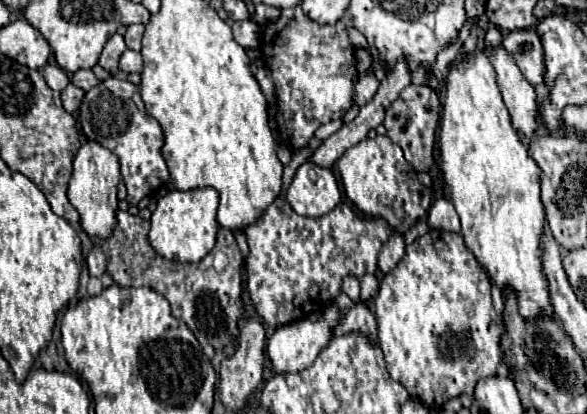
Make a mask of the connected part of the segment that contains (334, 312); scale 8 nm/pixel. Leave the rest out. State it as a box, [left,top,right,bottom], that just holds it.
[267,302,343,374]

